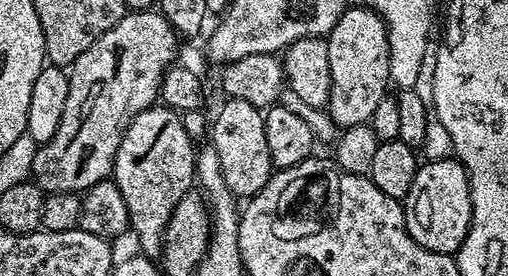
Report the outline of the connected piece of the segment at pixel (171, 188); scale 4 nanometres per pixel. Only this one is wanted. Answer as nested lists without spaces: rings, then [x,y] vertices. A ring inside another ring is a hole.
[[[152,107],[138,113],[129,123],[115,156],[113,180],[125,199],[125,207],[129,207],[130,232],[135,233],[138,252],[152,259],[162,254],[165,227],[173,207],[196,184],[197,145],[186,134],[181,116],[175,111],[171,107]]]

